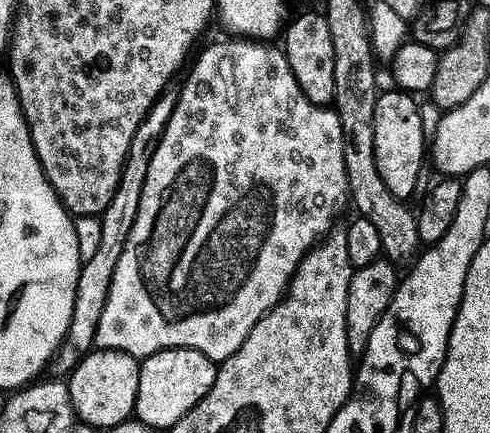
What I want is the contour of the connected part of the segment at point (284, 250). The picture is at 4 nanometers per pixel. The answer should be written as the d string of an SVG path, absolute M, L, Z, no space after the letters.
M264 41L232 42L236 43L216 43L199 52L200 60L191 64L192 72L191 67L187 72L188 84L179 88L180 100L170 123L166 125L164 136L151 152L138 223L130 232L118 269L114 269L108 304L102 312L102 322L98 324L96 347L101 351L121 351L143 361L151 355L185 347L202 353L217 365L226 362L238 353L238 349L242 349L254 325L258 325L258 321L269 315L287 295L300 262L333 230L336 207L349 202L347 163L344 160L345 133L338 111L332 107L315 107L306 93L302 93L288 64L288 57L279 46Z

